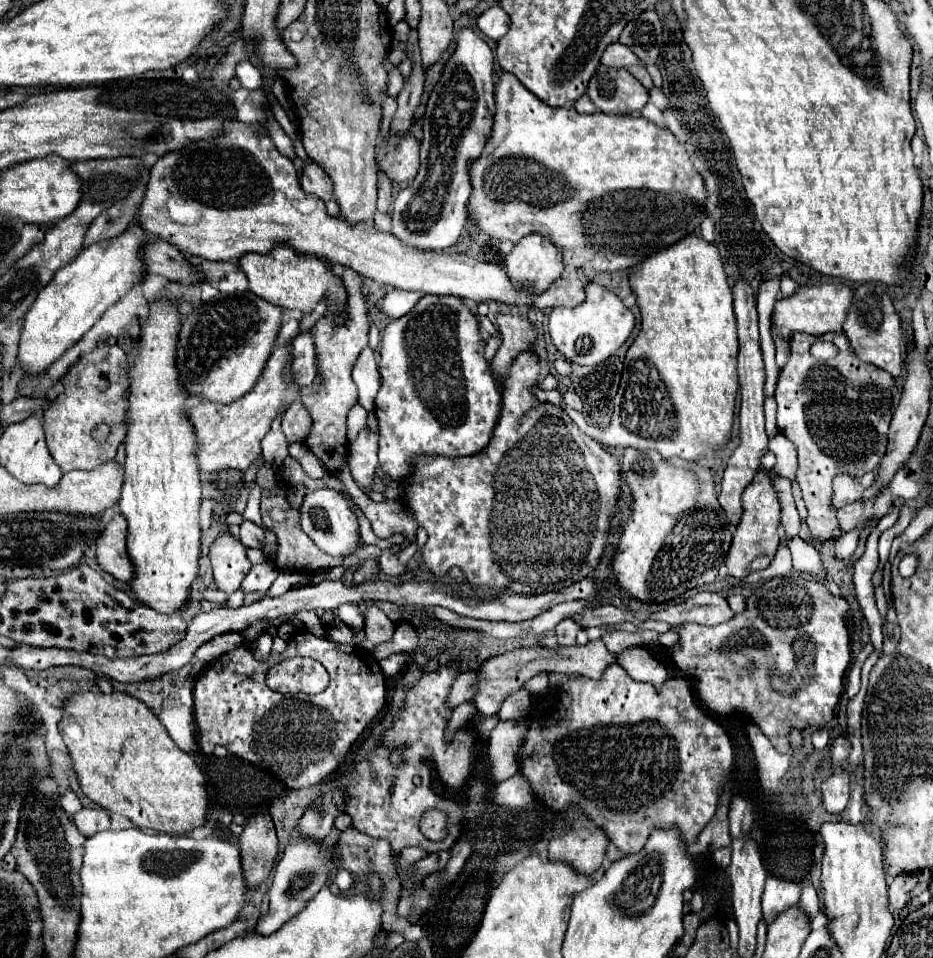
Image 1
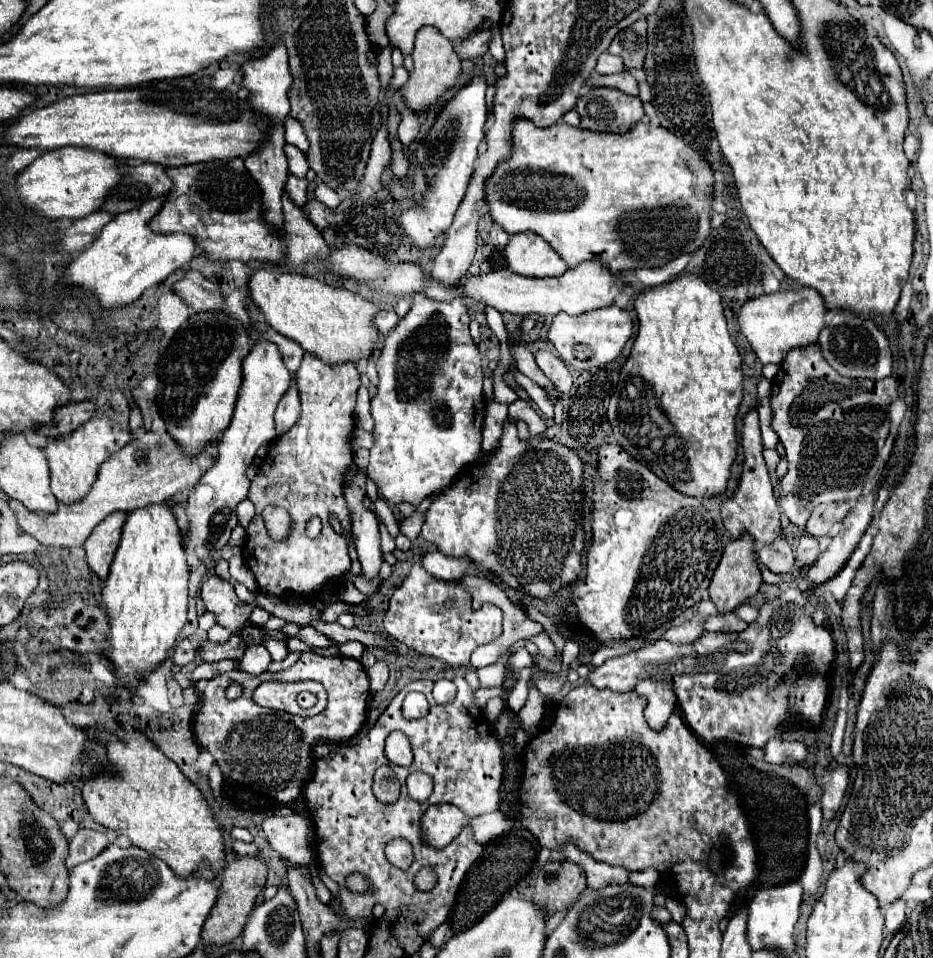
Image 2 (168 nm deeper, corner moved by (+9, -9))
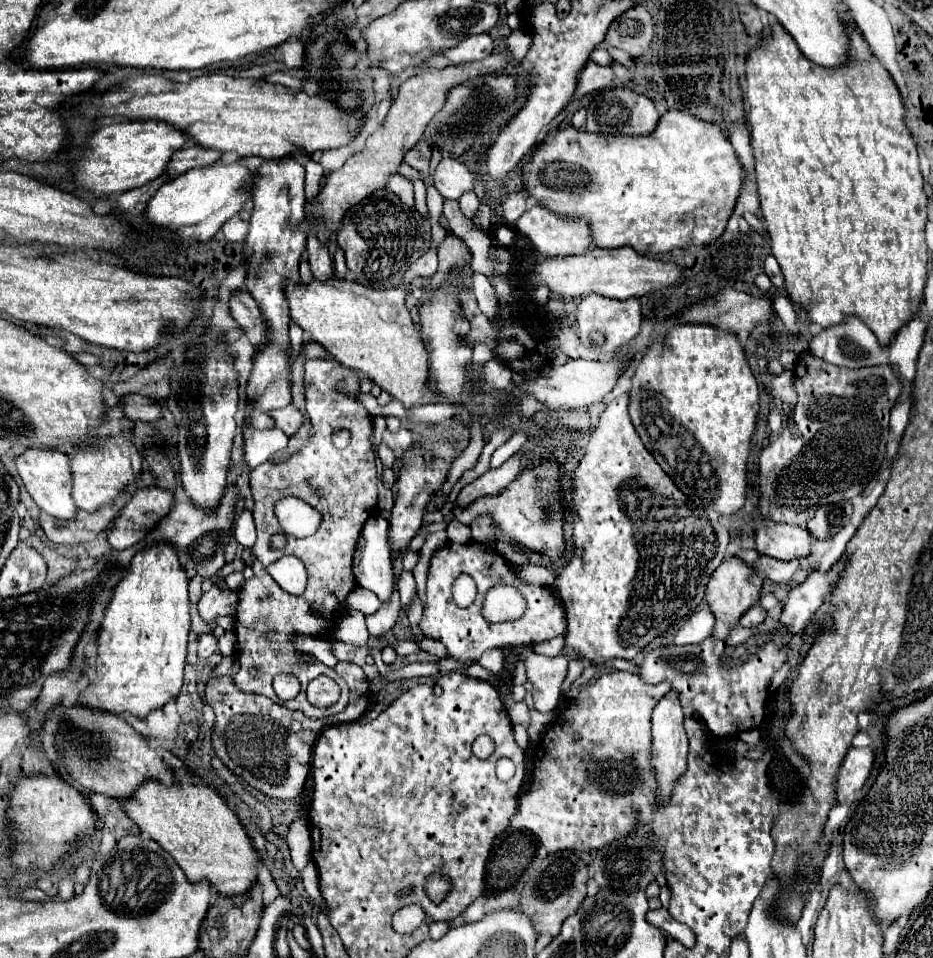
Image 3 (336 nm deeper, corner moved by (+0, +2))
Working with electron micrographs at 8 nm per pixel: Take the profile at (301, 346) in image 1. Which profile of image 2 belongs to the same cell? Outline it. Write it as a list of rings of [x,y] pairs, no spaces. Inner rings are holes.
[[[291,382],[289,390],[285,392],[285,396],[281,398],[279,406],[277,406],[277,412],[275,412],[275,430],[277,434],[285,434],[293,422],[299,418],[299,390],[297,390],[297,384]]]

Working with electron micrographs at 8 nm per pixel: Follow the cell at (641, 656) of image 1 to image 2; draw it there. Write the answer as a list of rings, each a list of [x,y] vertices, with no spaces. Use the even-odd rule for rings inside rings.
[[[643,678],[637,682],[635,692],[643,694],[649,700],[649,704],[645,708],[647,724],[655,730],[661,730],[665,726],[669,714],[675,710],[675,702],[677,702],[671,686],[667,686],[667,682],[663,682],[663,680]]]

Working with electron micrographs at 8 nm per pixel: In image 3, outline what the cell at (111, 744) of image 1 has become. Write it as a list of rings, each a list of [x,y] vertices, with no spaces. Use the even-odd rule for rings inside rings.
[[[176,771],[176,779],[176,787],[144,783],[136,799],[124,801],[128,817],[180,863],[192,883],[208,881],[220,895],[248,893],[258,881],[260,857],[240,819],[212,787],[196,785],[184,771]]]

